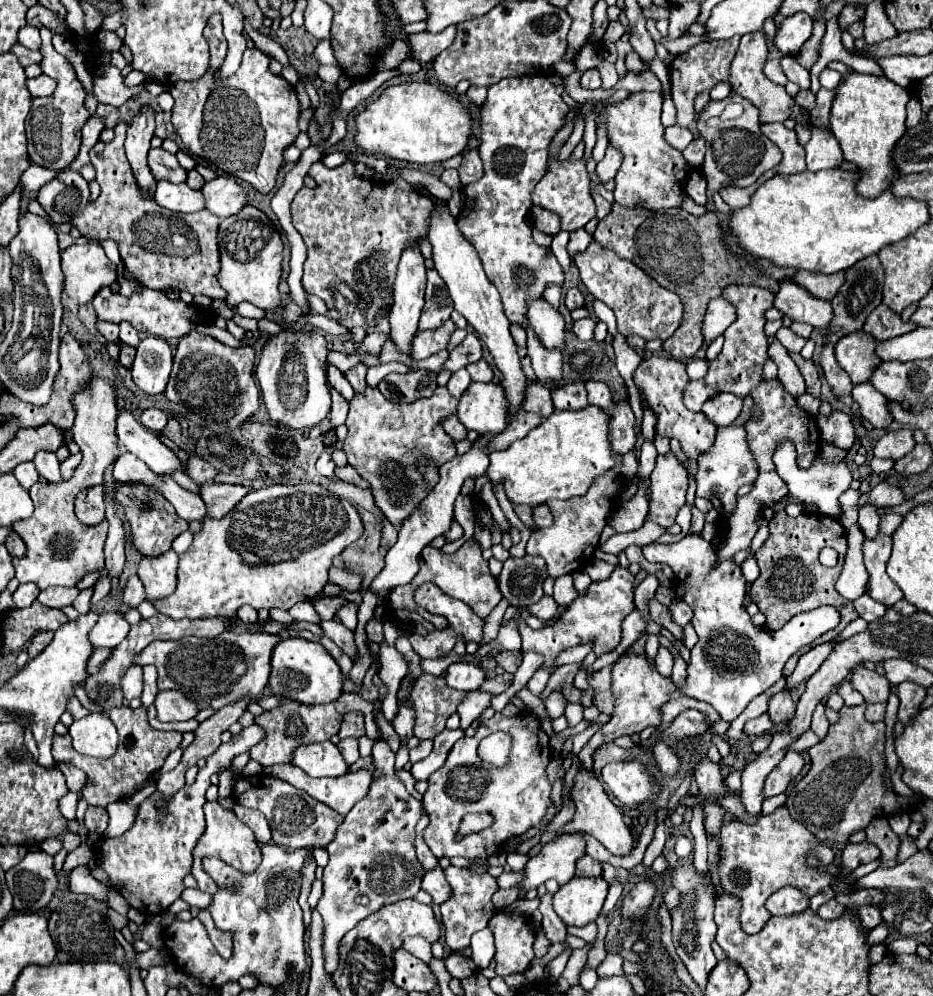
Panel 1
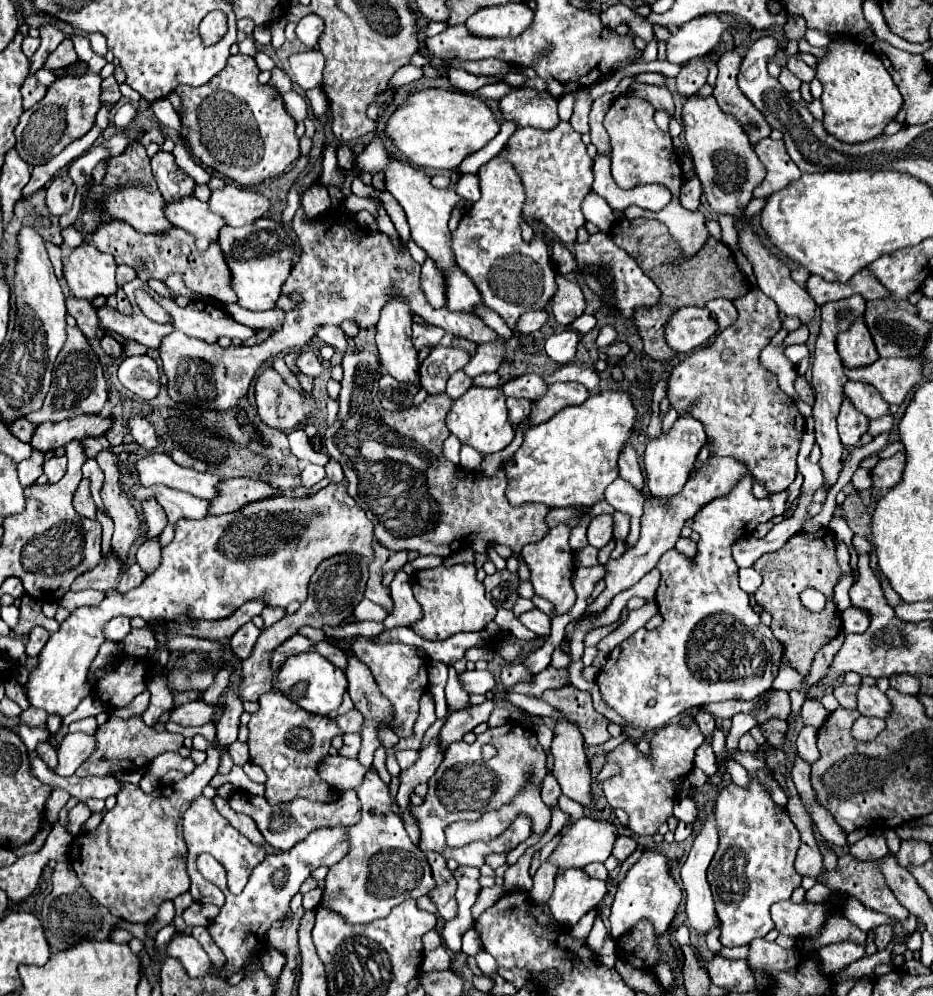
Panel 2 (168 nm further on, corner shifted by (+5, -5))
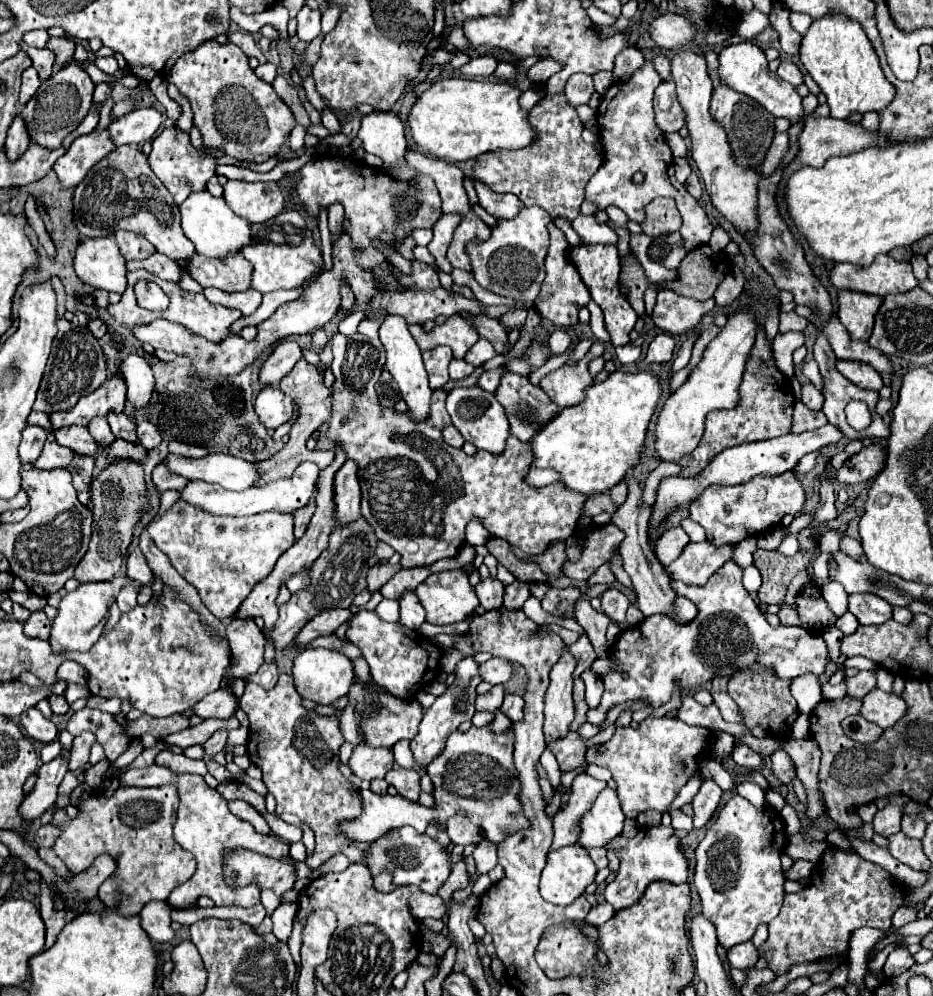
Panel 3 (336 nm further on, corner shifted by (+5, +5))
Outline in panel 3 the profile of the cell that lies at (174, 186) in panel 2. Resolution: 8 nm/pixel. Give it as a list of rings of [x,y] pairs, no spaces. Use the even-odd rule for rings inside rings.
[[[178,126],[174,128],[164,128],[154,140],[152,140],[152,152],[148,156],[148,164],[152,172],[158,176],[158,180],[168,188],[172,194],[174,202],[180,206],[190,192],[200,192],[206,188],[208,180],[216,174],[216,160],[212,156],[204,156],[190,144],[190,136],[180,130]]]

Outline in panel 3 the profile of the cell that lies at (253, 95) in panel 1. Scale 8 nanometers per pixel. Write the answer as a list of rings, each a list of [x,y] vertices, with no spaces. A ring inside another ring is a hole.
[[[210,40],[198,46],[178,58],[166,80],[188,98],[204,146],[218,148],[236,160],[266,162],[280,152],[294,128],[294,118],[288,106],[270,84],[254,74],[248,66],[248,56],[234,44],[218,44]]]

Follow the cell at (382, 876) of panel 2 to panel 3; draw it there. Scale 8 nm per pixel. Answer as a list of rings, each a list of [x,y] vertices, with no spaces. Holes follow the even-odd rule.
[[[412,828],[392,830],[386,836],[378,838],[372,844],[372,848],[366,850],[366,866],[370,868],[372,874],[388,870],[394,874],[394,884],[398,884],[398,886],[416,884],[426,894],[438,894],[440,886],[448,880],[448,876],[452,872],[448,850],[442,848],[438,844],[438,840],[430,838],[428,834],[420,834]]]

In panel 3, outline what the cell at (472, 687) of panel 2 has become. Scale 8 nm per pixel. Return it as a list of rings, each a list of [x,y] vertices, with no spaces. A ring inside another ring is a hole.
[[[490,658],[488,662],[480,664],[480,674],[482,680],[490,684],[504,684],[514,676],[514,666],[504,658]]]

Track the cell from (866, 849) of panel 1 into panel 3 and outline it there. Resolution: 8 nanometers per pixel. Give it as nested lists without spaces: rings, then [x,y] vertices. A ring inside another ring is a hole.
[[[888,794],[888,804],[876,812],[874,816],[874,832],[880,836],[890,836],[900,830],[900,818],[902,818],[902,808],[910,798],[904,794]]]

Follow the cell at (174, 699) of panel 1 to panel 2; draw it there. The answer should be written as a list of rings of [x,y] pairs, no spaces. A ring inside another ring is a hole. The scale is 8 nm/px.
[[[198,698],[194,702],[172,708],[168,714],[170,714],[170,720],[180,726],[202,726],[212,720],[212,712],[214,708],[208,706],[202,698]]]

